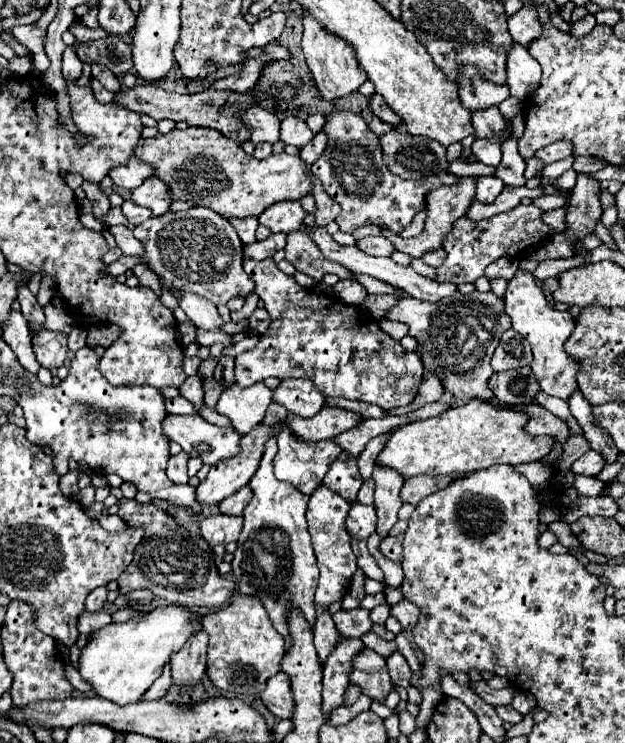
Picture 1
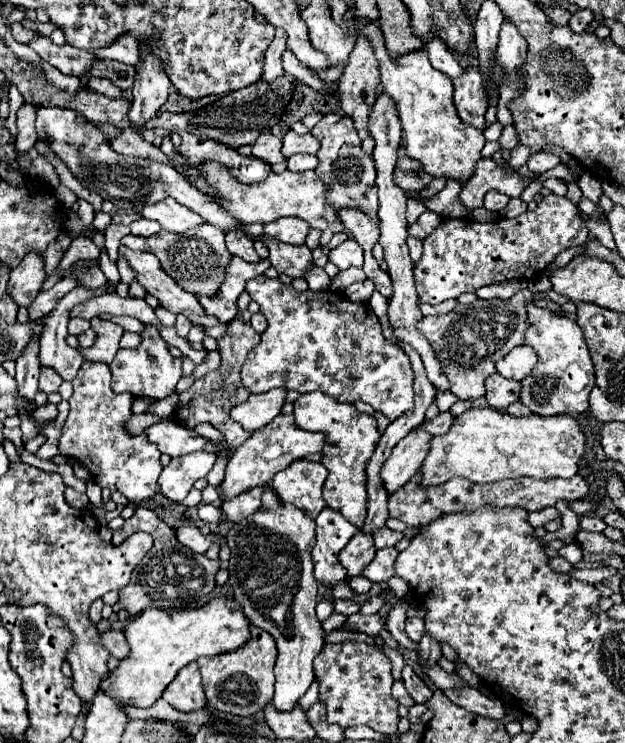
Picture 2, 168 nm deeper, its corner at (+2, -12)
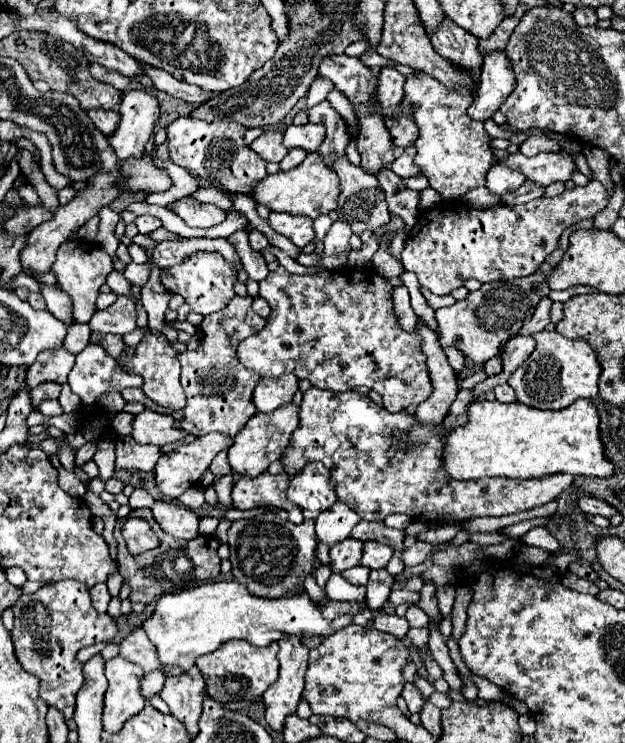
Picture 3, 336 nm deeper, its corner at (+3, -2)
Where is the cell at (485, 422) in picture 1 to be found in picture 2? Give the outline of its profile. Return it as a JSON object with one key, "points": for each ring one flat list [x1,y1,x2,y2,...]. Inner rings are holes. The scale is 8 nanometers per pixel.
{"points":[[473,408,457,416,447,434,431,440,431,450,421,464,421,484,439,486,455,476,475,484,523,476,541,480,571,478,581,470,585,442,581,424,573,416,511,416,493,408]]}

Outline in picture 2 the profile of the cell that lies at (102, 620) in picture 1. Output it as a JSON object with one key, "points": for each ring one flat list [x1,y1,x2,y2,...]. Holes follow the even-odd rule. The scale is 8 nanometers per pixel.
{"points":[[103,632,103,646,111,652,111,656,115,656,117,660,123,660,125,656,129,656,129,646,125,644,125,634,123,632]]}

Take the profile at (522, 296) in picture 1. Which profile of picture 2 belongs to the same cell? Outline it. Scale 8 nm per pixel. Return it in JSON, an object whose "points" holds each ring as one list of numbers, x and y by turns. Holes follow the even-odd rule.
{"points":[[527,304,527,312,531,328,525,332,525,344,535,348,539,362,531,374,521,380,519,400,537,416,585,412,589,408,589,392,595,386,595,372,581,328,577,328,573,320,541,310,535,304]]}

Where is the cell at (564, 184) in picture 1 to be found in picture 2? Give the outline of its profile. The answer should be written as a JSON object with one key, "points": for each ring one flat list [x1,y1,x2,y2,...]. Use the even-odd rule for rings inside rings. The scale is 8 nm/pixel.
{"points":[[549,178,549,180,545,180,545,182,543,182,543,186,545,186,545,188,549,188,555,196,565,196,565,192,567,192,565,182,563,182,563,180,559,180,559,178]]}

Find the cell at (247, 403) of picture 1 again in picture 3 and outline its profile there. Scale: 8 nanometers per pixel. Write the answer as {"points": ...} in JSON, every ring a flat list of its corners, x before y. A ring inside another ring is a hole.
{"points":[[284,374,280,378,262,378,254,388,252,402,258,412,272,412,284,404,290,404,296,390,298,378,294,374]]}

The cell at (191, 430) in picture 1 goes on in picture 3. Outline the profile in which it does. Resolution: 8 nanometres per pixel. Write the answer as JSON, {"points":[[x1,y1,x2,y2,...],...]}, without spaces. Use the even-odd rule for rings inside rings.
{"points":[[144,410,144,412,136,414,132,438,140,444,166,446,166,444,178,442,186,436,188,436,188,432,184,432,180,426,176,426,176,420,170,414,160,414,154,410]]}

